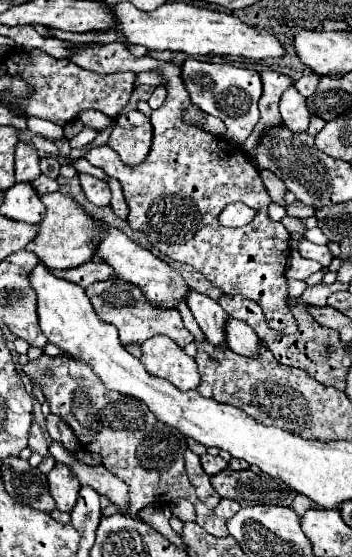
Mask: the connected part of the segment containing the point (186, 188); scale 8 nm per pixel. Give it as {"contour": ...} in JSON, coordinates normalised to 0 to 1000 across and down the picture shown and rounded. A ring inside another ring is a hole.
{"contour":[[[344,77],[241,88],[236,95],[207,95],[202,106],[236,124],[293,135],[446,124],[474,145],[474,178],[463,192],[429,206],[435,253],[406,293],[384,300],[355,296],[304,260],[253,268],[241,278],[259,296],[293,303],[310,318],[344,329],[366,368],[366,408],[412,418],[429,440],[469,461],[571,487],[634,526],[679,526],[736,544],[770,591],[804,601],[838,598],[844,576],[810,548],[810,472],[827,454],[821,418],[804,400],[787,400],[759,386],[770,354],[736,318],[736,307],[707,296],[702,282],[673,264],[651,264],[639,250],[514,217],[514,203],[543,189],[543,181],[531,178],[520,142],[509,142],[509,117],[491,110],[446,110],[423,99],[384,102]],[[662,361],[685,361],[702,364],[702,372],[730,375],[713,400],[690,408],[639,408],[622,400],[622,382]]]}

